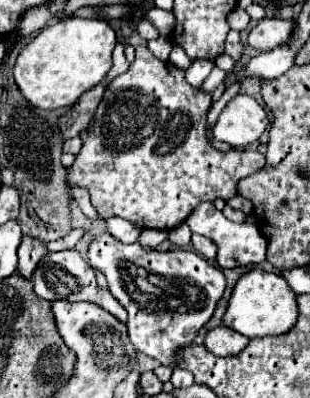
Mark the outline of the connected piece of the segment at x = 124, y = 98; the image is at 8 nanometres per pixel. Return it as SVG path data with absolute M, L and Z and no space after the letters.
M139 46L129 70L107 84L93 128L81 134L83 148L67 170L67 186L71 190L75 186L85 188L101 218L119 216L139 228L153 230L177 228L201 202L213 202L217 198L231 200L237 194L239 180L261 170L267 160L257 150L215 150L205 136L209 106L211 94L201 88L191 88L185 80L185 70L175 68L171 62L161 62L147 46Z

